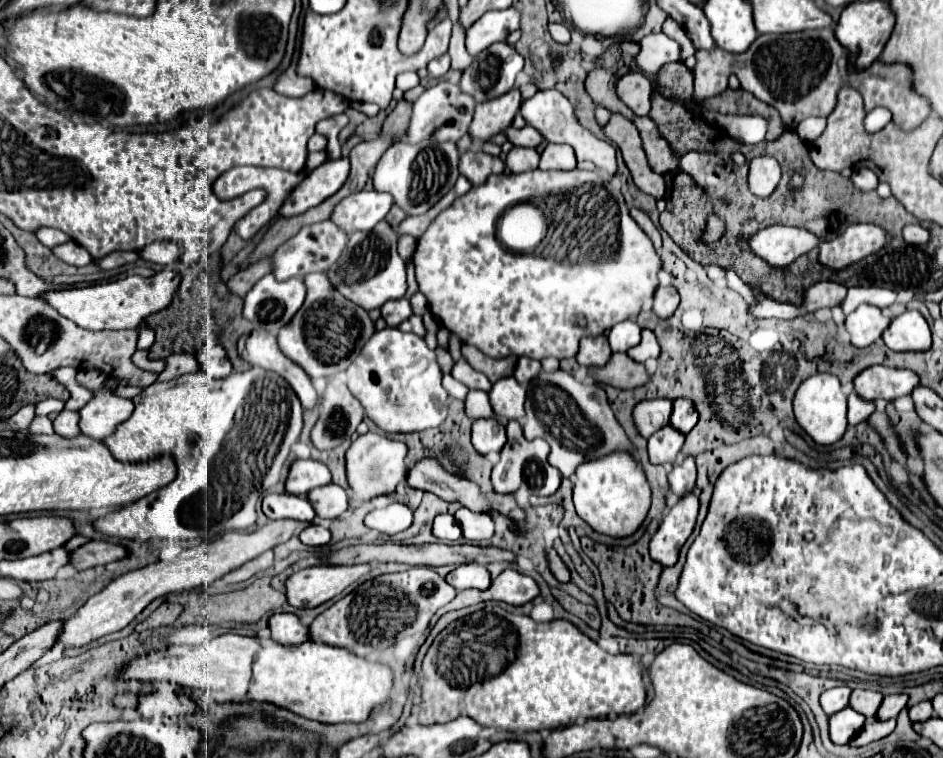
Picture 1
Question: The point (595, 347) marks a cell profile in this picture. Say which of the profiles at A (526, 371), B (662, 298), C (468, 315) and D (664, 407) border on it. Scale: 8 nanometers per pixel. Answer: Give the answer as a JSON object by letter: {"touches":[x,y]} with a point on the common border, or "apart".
{"A":"apart","B":"apart","C":{"touches":[587,336]},"D":"apart"}

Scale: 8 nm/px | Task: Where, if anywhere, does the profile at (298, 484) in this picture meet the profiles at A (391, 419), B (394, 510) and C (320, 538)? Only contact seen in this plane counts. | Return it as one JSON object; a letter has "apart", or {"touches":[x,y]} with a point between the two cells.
{"A":"apart","B":"apart","C":"apart"}

